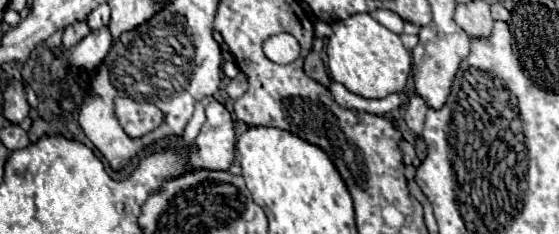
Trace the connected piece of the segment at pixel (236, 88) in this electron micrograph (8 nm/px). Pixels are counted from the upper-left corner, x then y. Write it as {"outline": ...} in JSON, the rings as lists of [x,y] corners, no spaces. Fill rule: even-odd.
{"outline":[[[242,71],[226,85],[226,93],[228,93],[230,99],[242,97],[246,93],[246,89],[248,89],[248,79],[246,79],[246,75]]]}

